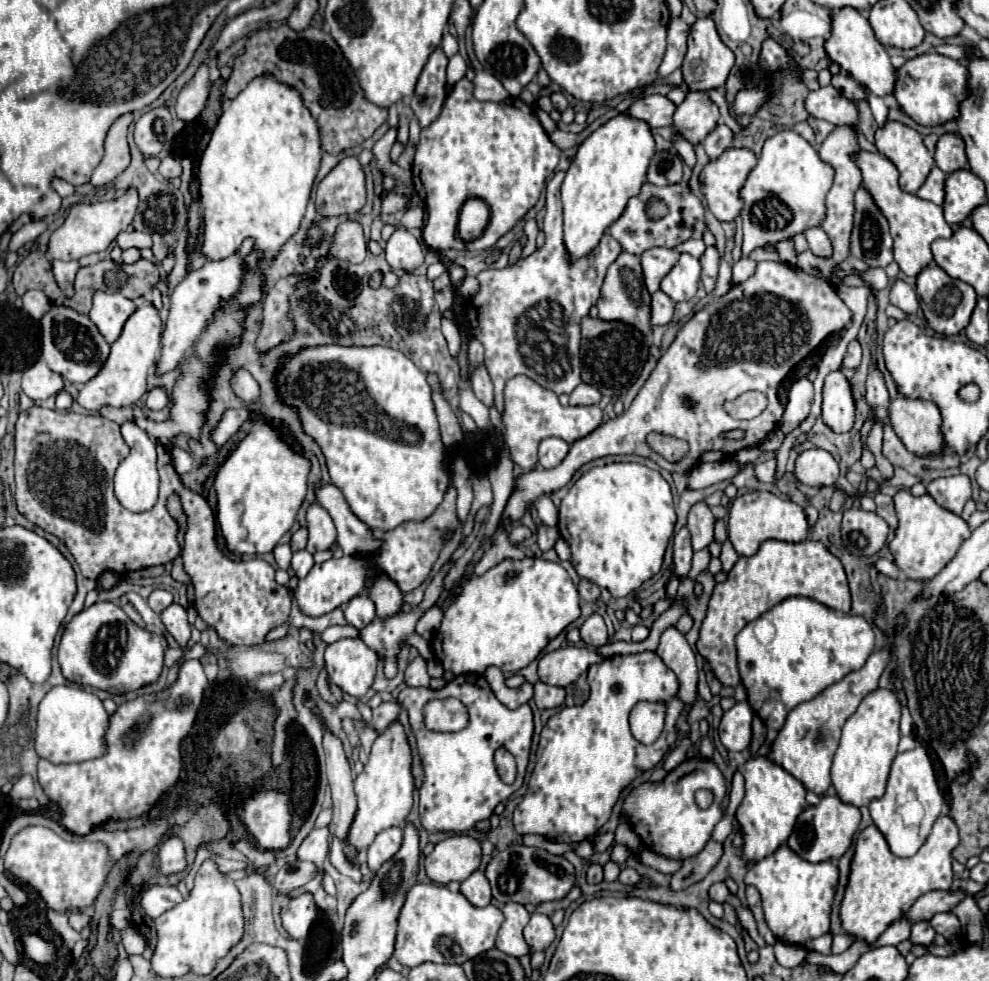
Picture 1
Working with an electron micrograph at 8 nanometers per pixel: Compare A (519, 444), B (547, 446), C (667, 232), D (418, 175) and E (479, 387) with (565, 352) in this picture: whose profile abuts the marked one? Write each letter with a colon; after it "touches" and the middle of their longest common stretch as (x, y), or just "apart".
A: touches (531, 379)
B: apart
C: touches (615, 239)
D: touches (546, 183)
E: touches (491, 382)

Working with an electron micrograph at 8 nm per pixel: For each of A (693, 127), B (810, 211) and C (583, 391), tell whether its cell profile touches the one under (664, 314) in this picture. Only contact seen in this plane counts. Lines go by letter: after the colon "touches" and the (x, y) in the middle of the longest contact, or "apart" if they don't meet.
A: apart
B: apart
C: apart

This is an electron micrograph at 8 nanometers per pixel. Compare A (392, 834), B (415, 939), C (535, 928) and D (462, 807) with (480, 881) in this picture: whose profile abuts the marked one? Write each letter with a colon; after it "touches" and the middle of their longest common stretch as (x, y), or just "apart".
A: apart
B: touches (471, 903)
C: apart
D: apart

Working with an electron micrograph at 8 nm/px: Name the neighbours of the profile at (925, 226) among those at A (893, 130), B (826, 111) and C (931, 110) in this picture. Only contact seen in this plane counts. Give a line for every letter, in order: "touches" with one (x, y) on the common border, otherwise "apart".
A: touches (897, 171)
B: touches (867, 149)
C: apart

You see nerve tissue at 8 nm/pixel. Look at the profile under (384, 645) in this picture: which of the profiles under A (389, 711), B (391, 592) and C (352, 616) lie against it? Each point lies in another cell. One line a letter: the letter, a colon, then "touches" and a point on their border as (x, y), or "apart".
A: apart
B: touches (388, 617)
C: touches (368, 623)

